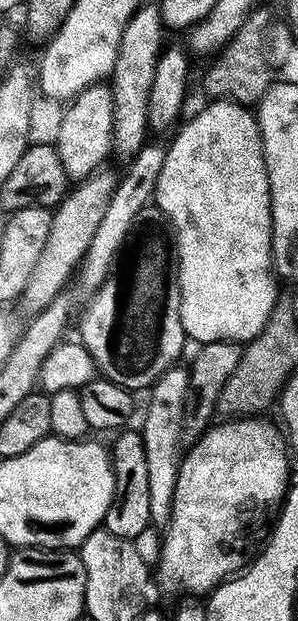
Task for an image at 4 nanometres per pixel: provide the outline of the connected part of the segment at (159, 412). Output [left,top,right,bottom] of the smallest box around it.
[139,364,188,528]

